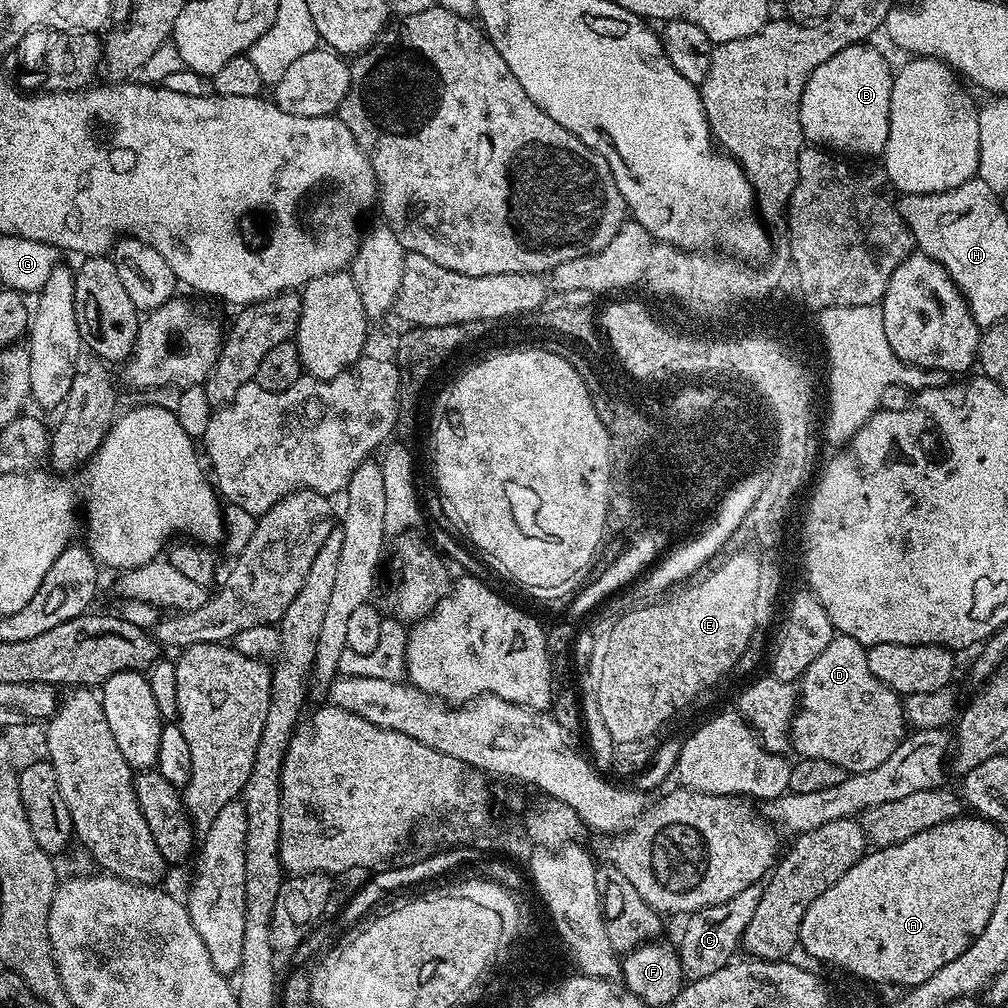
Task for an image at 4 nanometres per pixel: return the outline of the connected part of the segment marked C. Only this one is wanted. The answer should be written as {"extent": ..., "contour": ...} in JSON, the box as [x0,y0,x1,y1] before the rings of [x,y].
{"extent":[678,884,763,981],"contour":[[[751,884],[746,886],[746,890],[734,894],[734,898],[709,908],[701,908],[700,911],[693,912],[687,917],[688,925],[680,936],[678,951],[680,965],[689,981],[706,978],[716,970],[722,970],[722,966],[733,963],[737,955],[736,948],[738,952],[746,926],[750,926],[750,918],[754,918],[754,910],[758,910],[758,902],[763,893],[763,887],[760,884]]]}

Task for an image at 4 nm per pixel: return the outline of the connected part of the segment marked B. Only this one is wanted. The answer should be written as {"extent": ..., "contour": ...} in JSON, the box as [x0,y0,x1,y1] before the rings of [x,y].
{"extent":[800,42,894,158],"contour":[[[868,42],[846,46],[846,50],[810,74],[800,103],[800,121],[804,139],[809,145],[852,158],[879,157],[883,153],[890,134],[890,94],[894,68],[872,46]]]}

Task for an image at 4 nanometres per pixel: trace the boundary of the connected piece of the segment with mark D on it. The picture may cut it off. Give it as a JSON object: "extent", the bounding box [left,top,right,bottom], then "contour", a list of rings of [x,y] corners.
{"extent":[791,635,905,774],"contour":[[[833,635],[830,646],[826,646],[826,650],[810,662],[798,684],[798,707],[791,729],[791,747],[795,755],[800,758],[826,758],[826,762],[835,762],[849,774],[865,772],[874,770],[874,766],[882,766],[882,762],[898,750],[905,735],[904,701],[900,693],[874,678],[868,665],[868,648],[849,636]]]}

